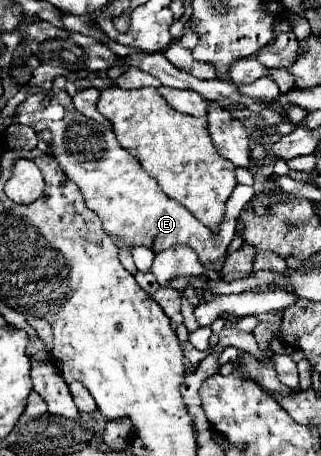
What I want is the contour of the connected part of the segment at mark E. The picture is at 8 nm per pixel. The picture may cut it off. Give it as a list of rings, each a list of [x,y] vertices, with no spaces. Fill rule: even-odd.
[[[53,89],[53,97],[47,107],[41,105],[43,97],[43,93],[27,95],[27,99],[17,107],[17,121],[33,127],[35,131],[51,131],[51,151],[55,151],[55,161],[59,163],[63,173],[77,183],[85,205],[99,215],[105,233],[127,243],[125,249],[119,249],[119,259],[129,273],[137,273],[131,257],[131,247],[135,245],[143,245],[153,253],[161,253],[175,245],[187,245],[197,253],[201,265],[217,263],[225,257],[227,245],[231,243],[235,233],[235,219],[255,195],[253,187],[235,185],[231,197],[225,203],[225,219],[221,221],[219,231],[213,233],[209,227],[199,223],[185,207],[163,195],[157,181],[139,167],[137,159],[123,151],[123,147],[119,147],[115,133],[103,123],[81,115],[73,107],[73,101],[65,89]]]

